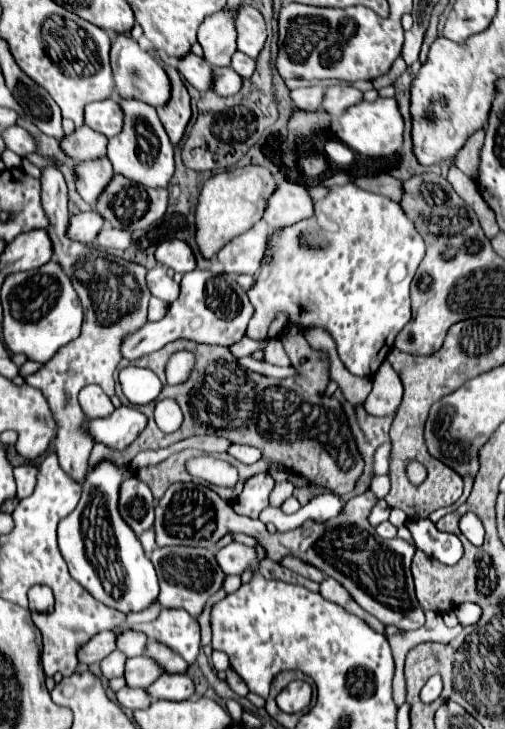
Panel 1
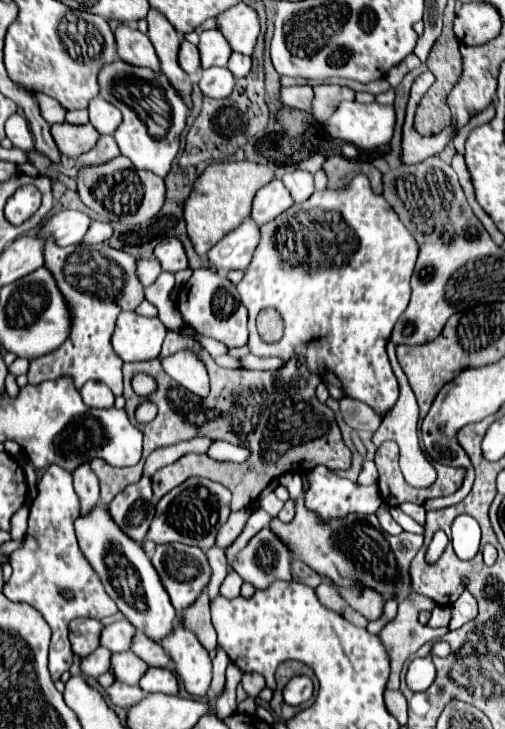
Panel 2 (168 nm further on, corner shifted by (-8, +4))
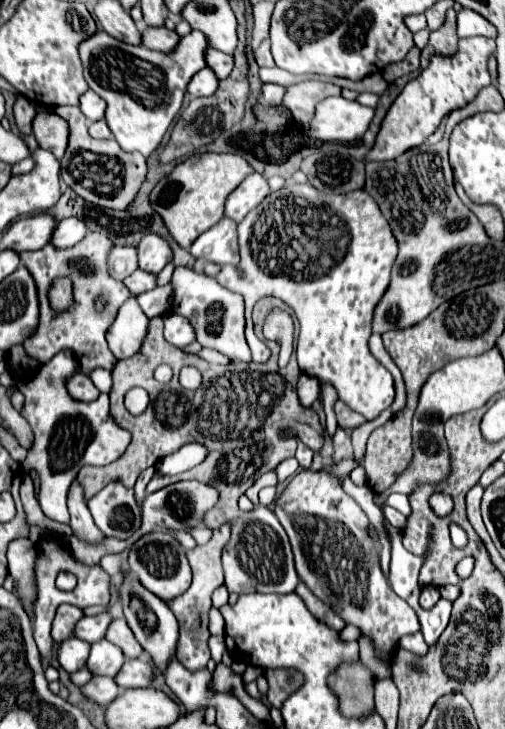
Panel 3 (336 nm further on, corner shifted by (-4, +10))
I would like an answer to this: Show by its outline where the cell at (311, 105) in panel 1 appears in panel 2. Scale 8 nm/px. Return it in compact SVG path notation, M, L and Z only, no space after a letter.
M291 86L291 88L281 88L281 104L287 108L297 108L297 110L309 110L311 98L313 98L313 88L311 86Z

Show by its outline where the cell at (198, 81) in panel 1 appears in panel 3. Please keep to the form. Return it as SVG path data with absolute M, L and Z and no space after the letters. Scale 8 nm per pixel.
M145 28L143 30L143 42L147 48L157 52L173 52L177 48L181 36L175 30L167 28Z

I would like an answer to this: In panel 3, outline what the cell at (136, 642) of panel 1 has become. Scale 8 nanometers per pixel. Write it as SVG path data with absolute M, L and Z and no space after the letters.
M103 612L103 614L97 614L97 616L85 616L79 620L77 628L75 628L75 636L85 640L85 642L97 642L97 640L103 640L105 638L105 632L111 624L113 616L109 612Z

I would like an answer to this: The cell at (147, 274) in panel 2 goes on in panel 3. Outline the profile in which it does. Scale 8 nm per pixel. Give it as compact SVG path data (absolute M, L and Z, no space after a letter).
M115 246L109 254L109 272L115 280L125 280L137 270L137 248Z

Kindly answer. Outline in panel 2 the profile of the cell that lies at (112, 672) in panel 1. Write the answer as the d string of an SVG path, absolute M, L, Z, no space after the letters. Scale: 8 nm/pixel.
M99 646L95 652L91 652L89 656L85 656L81 660L81 672L83 676L93 676L99 678L101 674L109 672L109 650L105 650L103 646Z

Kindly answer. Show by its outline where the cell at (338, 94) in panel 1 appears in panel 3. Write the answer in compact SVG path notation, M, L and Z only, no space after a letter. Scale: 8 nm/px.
M307 80L307 82L299 82L299 84L287 88L283 106L287 106L291 110L295 122L309 124L309 120L313 120L315 106L321 100L325 100L329 96L339 96L339 94L341 94L341 88L331 82Z

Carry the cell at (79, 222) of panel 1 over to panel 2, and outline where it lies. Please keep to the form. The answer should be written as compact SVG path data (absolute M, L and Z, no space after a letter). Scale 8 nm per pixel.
M63 210L53 216L49 216L41 228L39 228L39 238L47 240L53 238L57 246L71 246L71 244L81 244L85 230L89 228L91 218L83 212L77 210Z

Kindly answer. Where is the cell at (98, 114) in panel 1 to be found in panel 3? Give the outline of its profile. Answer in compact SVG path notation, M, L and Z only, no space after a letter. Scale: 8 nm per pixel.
M87 90L81 96L81 104L79 106L81 106L81 112L91 122L97 122L97 120L105 118L105 100L101 100L101 96L97 96L97 92L93 92L93 90Z

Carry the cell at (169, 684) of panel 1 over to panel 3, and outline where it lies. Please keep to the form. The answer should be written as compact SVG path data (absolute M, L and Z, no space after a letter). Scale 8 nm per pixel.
M141 658L127 660L115 680L121 688L149 688L155 680L155 668L151 662L145 662Z

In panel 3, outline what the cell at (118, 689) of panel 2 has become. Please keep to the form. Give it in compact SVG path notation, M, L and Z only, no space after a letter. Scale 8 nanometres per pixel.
M93 676L81 690L87 698L91 698L93 702L97 702L101 706L111 704L121 694L121 688L117 686L117 682L113 678L105 678L105 676Z

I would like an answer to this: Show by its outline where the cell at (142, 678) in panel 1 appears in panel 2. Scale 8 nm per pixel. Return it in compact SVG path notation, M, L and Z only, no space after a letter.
M119 652L111 656L111 674L123 684L137 684L145 670L145 662L141 662L133 652Z

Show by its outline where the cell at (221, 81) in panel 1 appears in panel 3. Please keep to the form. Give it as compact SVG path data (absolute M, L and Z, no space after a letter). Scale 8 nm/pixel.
M205 66L191 78L187 90L191 96L211 96L217 90L217 84L219 84L219 80L217 80L215 72L209 66Z

